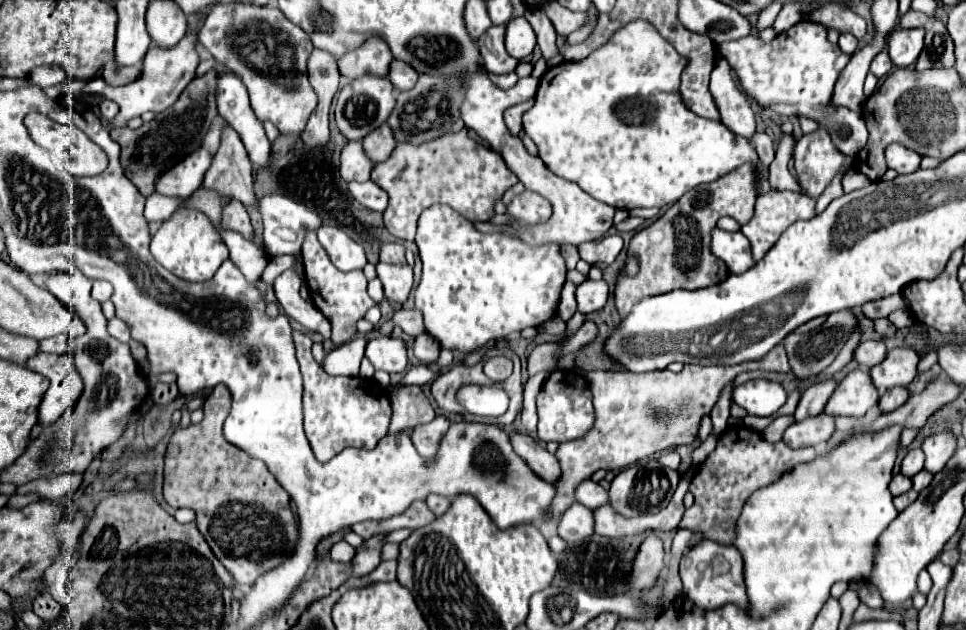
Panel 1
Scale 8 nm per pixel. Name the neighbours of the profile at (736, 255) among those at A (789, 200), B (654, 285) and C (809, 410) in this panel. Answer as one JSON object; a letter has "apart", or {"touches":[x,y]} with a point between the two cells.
{"A":{"touches":[750,245]},"B":{"touches":[716,255]},"C":"apart"}

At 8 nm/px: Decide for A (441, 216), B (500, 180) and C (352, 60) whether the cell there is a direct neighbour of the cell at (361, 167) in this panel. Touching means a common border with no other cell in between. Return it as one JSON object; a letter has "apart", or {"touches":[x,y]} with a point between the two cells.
{"A":"apart","B":{"touches":[371,170]},"C":"apart"}

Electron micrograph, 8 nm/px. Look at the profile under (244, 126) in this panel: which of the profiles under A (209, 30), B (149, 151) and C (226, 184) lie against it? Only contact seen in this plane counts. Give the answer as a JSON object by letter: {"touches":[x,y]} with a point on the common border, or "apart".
{"A":{"touches":[247,94]},"B":{"touches":[215,97]},"C":{"touches":[240,140]}}

